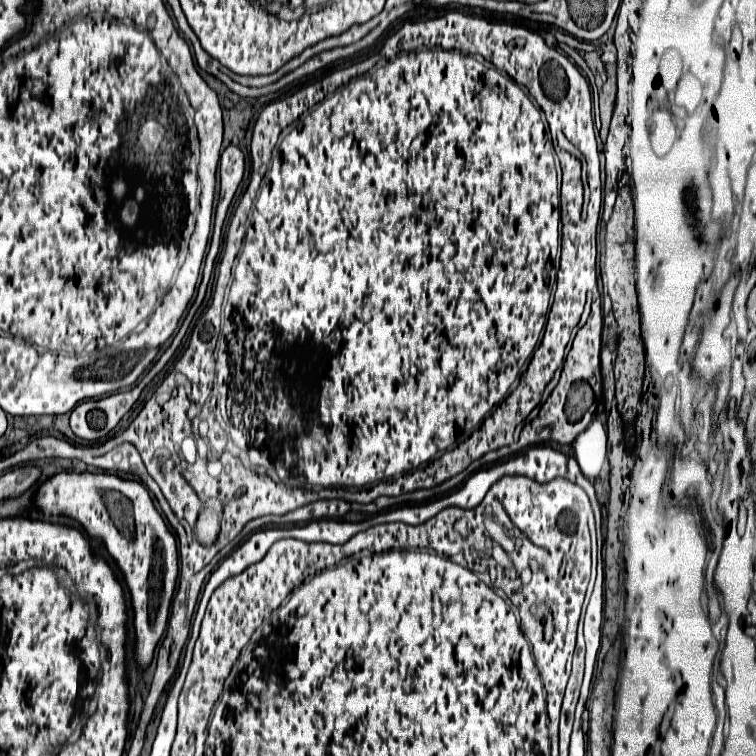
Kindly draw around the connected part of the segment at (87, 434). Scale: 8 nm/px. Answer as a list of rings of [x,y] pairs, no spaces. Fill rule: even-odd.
[[[146,381],[138,383],[130,391],[122,391],[122,393],[114,393],[96,401],[80,403],[70,415],[70,427],[74,435],[86,441],[96,441],[110,435],[110,431],[138,401],[144,387],[146,387]]]

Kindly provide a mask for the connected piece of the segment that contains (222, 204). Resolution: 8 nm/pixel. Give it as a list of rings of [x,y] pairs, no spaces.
[[[234,145],[226,147],[220,157],[220,201],[216,209],[216,219],[226,219],[226,211],[236,195],[238,185],[244,179],[244,169],[246,169],[244,153]]]

